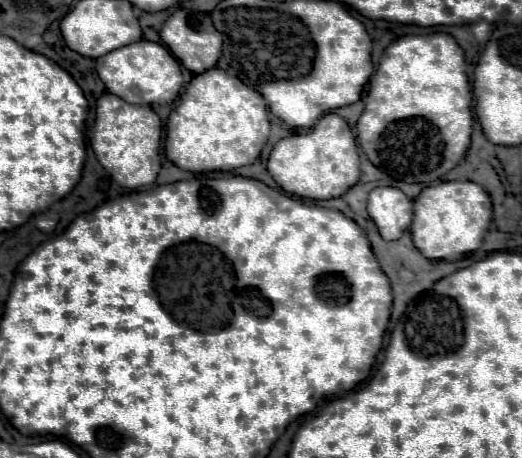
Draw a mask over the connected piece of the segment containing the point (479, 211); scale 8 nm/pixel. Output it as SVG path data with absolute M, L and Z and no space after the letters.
M440 182L428 186L414 200L412 240L428 260L460 260L464 254L480 248L492 220L492 202L488 192L476 182Z

